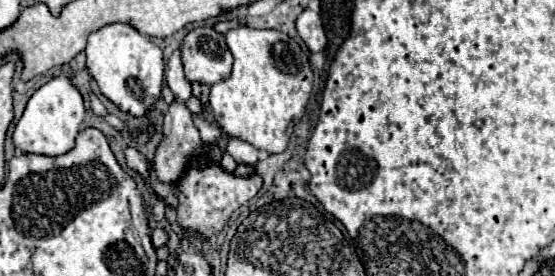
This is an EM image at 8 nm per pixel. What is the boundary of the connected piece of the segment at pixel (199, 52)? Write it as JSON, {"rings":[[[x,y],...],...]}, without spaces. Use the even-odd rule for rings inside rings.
{"rings":[[[197,27],[191,33],[187,33],[187,37],[183,39],[181,51],[183,51],[185,75],[191,83],[197,81],[197,83],[213,85],[213,83],[219,83],[231,75],[233,55],[231,55],[229,47],[225,45],[225,37],[221,33],[217,33],[213,27]]]}

